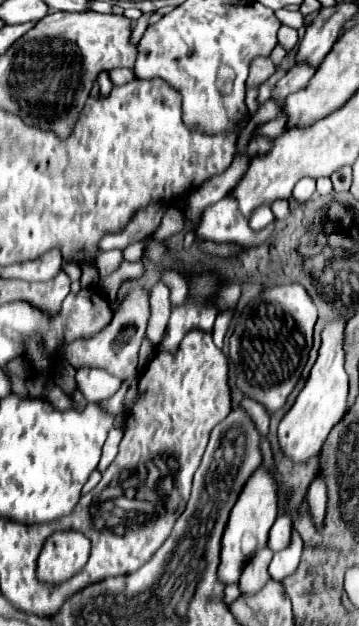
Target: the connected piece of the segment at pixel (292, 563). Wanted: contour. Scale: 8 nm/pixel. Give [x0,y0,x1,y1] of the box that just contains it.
[270,528,302,582]

